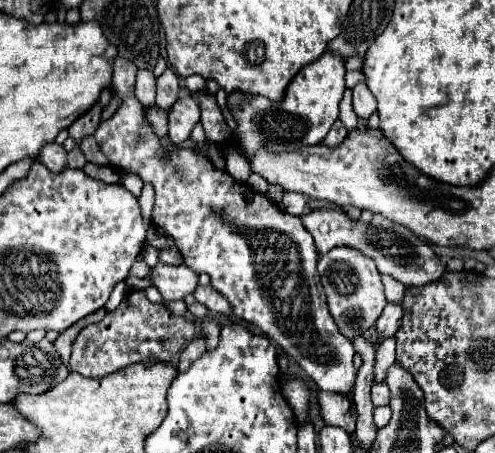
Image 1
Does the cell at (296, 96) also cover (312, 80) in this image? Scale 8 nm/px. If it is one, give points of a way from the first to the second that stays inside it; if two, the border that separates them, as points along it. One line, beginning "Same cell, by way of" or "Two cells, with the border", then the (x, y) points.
Same cell, by way of (306, 95)

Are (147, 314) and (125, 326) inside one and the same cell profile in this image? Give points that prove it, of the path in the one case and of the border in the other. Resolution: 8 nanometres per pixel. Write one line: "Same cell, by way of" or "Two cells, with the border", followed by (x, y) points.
Same cell, by way of (133, 317)

